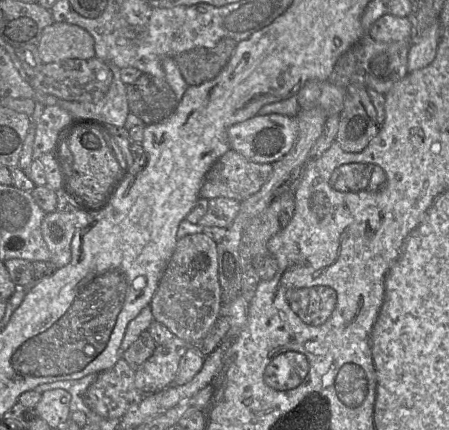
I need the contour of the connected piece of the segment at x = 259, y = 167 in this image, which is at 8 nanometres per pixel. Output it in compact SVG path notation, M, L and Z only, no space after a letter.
M230 149L211 166L200 198L225 197L242 202L260 190L273 170L271 163L255 163Z

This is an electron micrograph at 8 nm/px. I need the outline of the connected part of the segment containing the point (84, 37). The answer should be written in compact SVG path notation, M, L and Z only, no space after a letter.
M53 22L45 27L37 43L42 63L66 59L89 59L95 56L92 35L74 24Z

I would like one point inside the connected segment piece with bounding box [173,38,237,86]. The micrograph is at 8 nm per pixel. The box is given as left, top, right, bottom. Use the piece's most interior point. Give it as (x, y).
(198, 65)

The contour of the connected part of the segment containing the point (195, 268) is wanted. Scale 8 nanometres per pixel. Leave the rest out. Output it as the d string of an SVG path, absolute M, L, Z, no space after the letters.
M204 233L189 234L177 241L175 250L150 303L154 320L191 345L202 340L221 316L217 243Z

